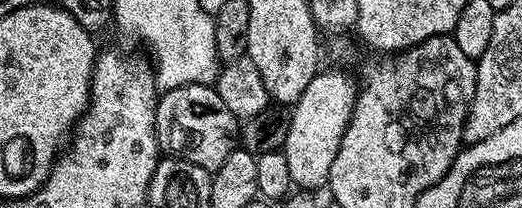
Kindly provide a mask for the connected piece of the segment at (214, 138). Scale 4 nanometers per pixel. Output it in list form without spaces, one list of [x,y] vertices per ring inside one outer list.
[[[183,83],[176,89],[161,92],[154,108],[154,132],[159,148],[167,156],[183,159],[211,173],[228,161],[228,153],[236,150],[239,127],[239,120],[220,101],[217,90],[204,83]]]

